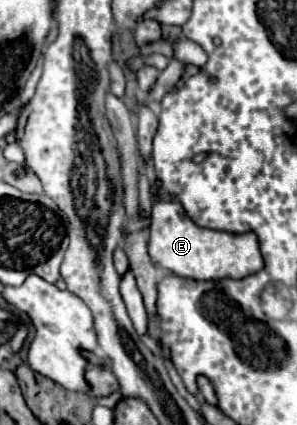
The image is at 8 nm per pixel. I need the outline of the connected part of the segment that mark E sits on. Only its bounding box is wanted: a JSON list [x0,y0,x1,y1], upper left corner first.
[150,200,264,280]

